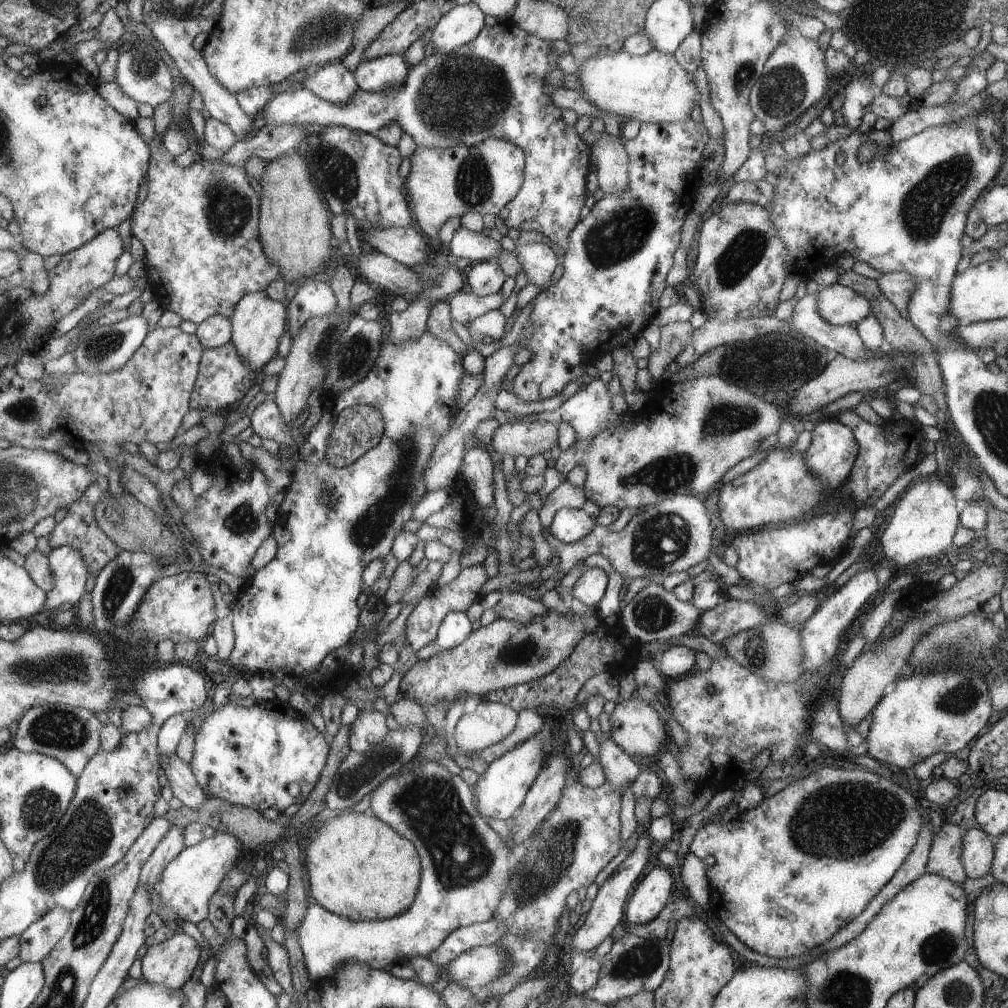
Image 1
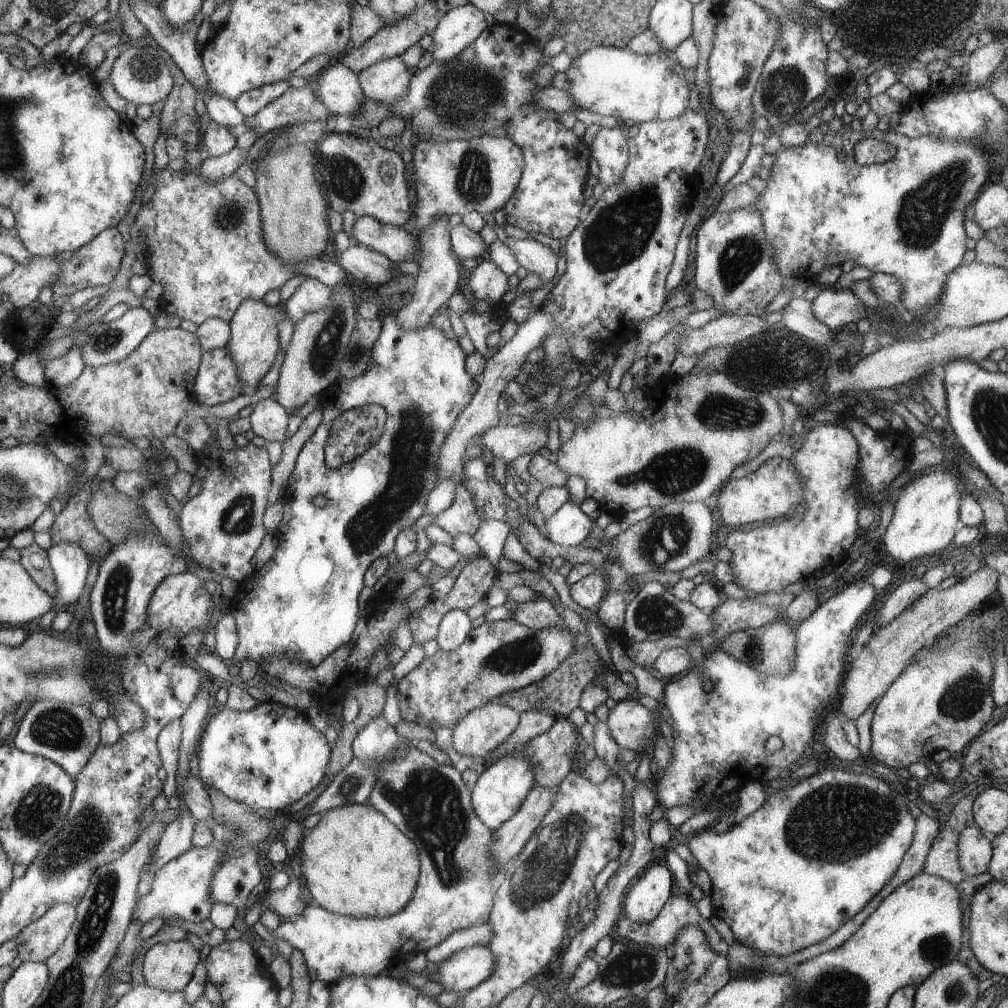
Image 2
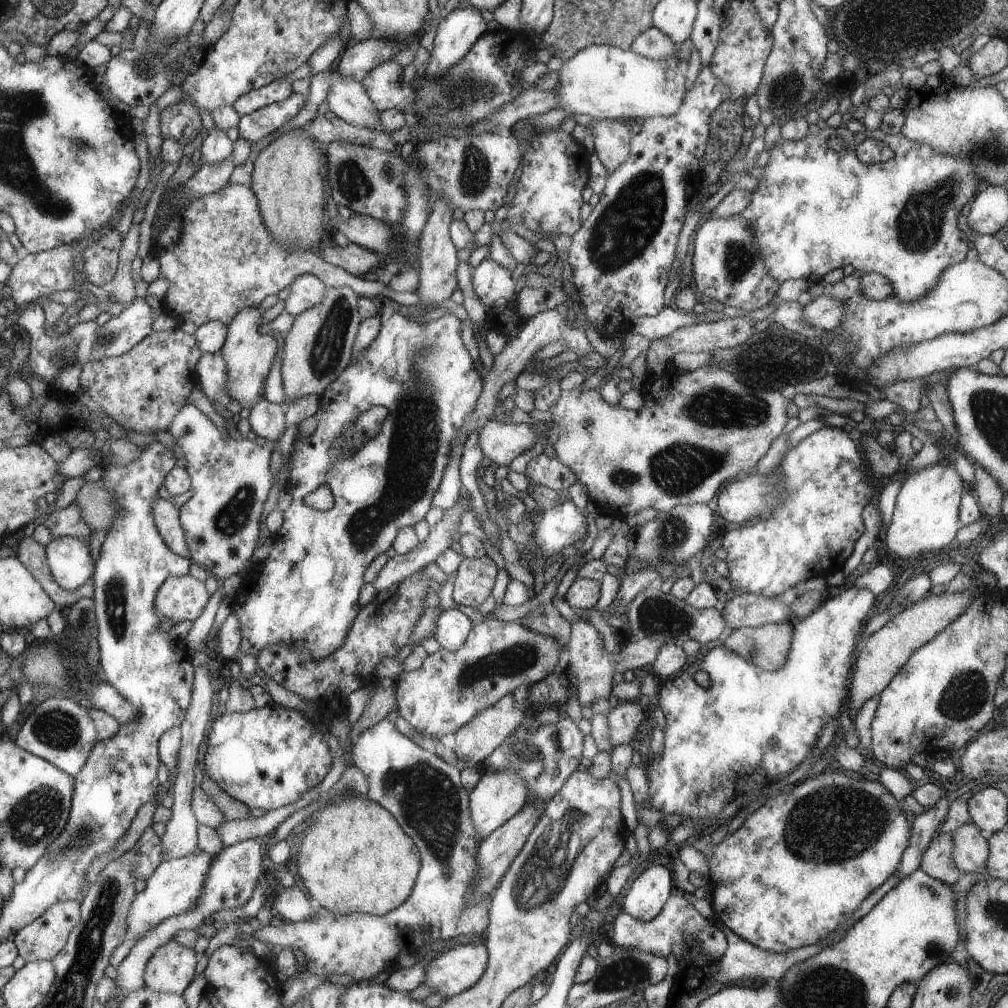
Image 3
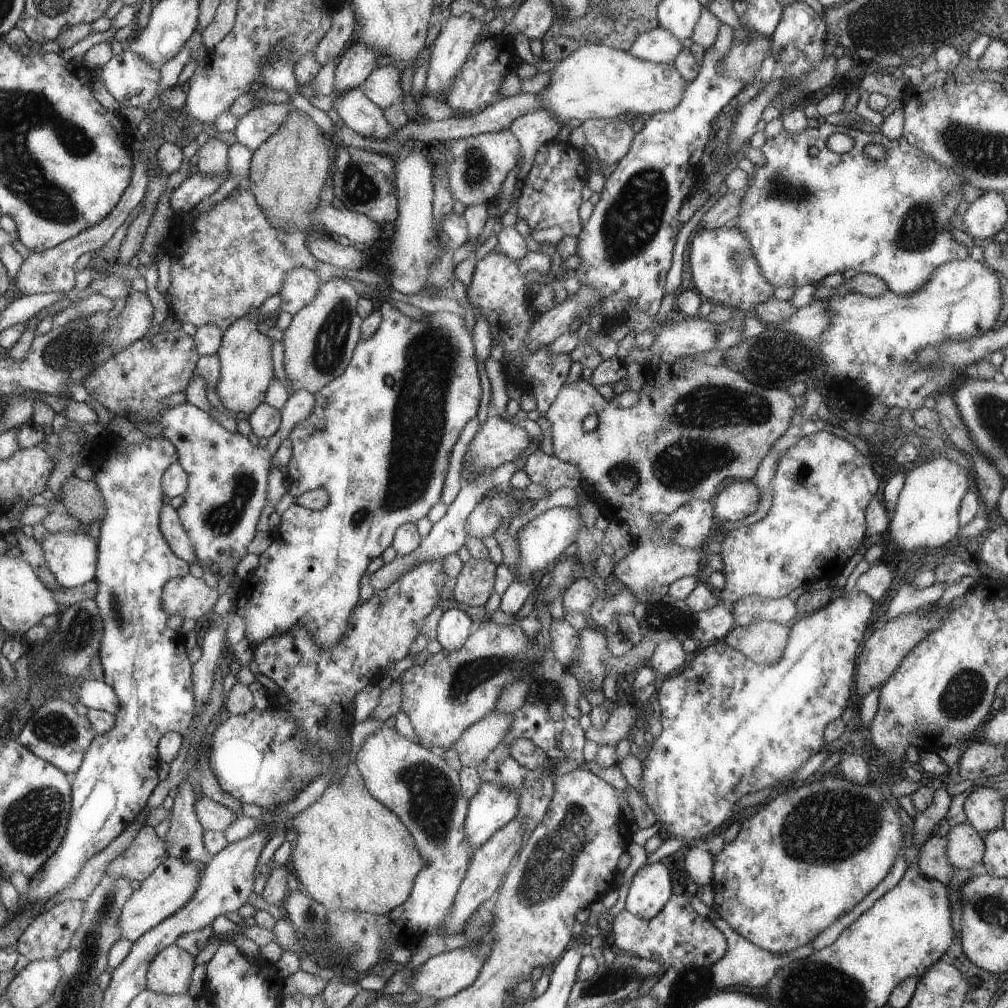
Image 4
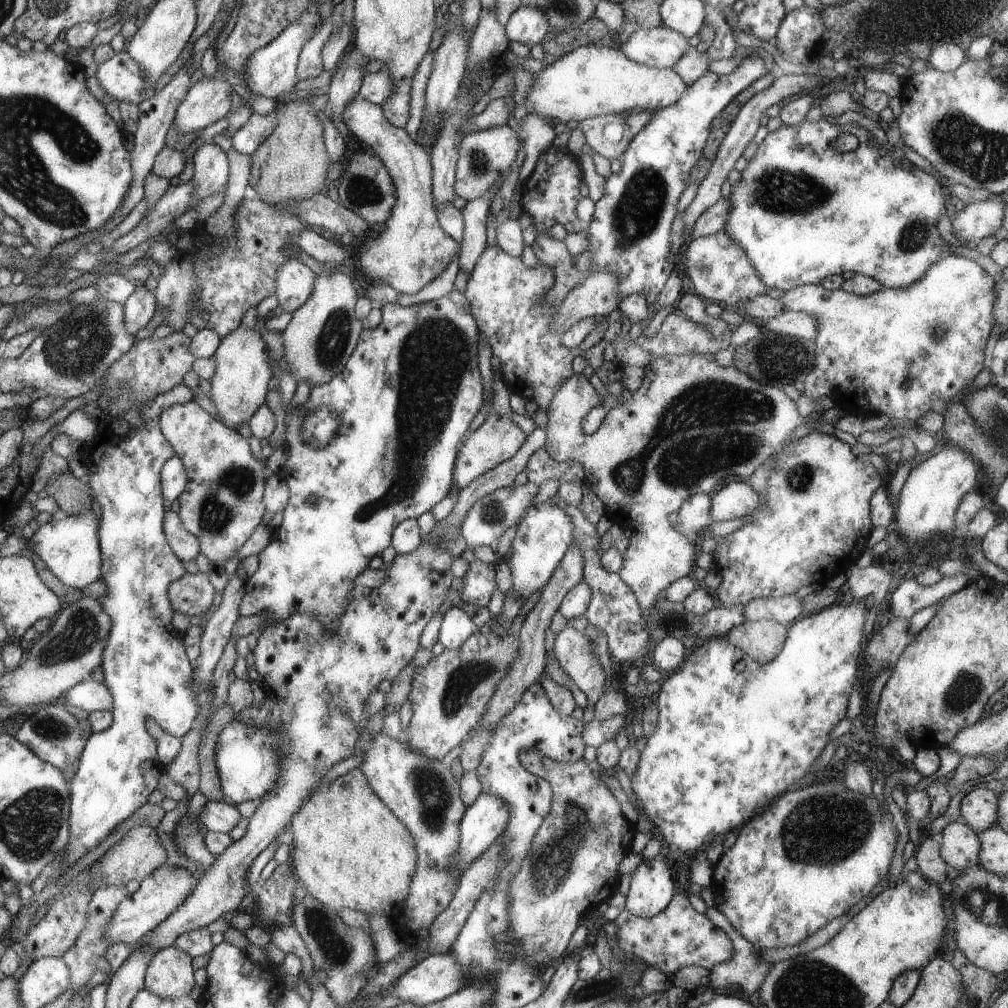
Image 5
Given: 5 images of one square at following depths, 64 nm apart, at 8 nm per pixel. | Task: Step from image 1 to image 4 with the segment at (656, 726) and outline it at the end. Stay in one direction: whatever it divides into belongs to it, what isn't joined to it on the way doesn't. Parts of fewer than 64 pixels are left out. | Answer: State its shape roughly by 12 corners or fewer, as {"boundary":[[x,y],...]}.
{"boundary":[[617,706],[602,728],[590,726],[585,736],[598,746],[616,747],[630,734],[638,712]]}

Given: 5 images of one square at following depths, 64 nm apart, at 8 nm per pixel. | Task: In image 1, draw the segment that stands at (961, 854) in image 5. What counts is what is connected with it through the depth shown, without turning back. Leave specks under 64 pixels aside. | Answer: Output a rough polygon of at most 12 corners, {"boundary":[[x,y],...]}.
{"boundary":[[963,832],[961,862],[969,879],[990,873],[994,840]]}

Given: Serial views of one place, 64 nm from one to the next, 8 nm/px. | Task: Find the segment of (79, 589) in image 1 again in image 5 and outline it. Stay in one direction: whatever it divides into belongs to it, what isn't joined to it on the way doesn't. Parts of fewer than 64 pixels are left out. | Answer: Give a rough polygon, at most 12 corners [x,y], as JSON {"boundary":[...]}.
{"boundary":[[52,515],[29,555],[70,588],[102,578],[100,520]]}

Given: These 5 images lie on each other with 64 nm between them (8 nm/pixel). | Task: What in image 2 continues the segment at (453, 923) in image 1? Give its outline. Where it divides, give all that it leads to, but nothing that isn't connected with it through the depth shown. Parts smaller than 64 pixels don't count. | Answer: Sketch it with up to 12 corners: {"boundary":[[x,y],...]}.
{"boundary":[[382,715],[367,803],[420,849],[386,919],[310,902],[269,930],[311,981],[374,976],[489,922],[502,877],[461,773]]}

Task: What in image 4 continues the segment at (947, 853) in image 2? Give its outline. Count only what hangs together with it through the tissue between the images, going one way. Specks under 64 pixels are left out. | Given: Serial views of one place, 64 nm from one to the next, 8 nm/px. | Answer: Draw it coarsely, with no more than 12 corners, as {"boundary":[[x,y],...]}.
{"boundary":[[946,837],[920,846],[917,864],[929,880],[950,884],[956,868],[946,858]]}

